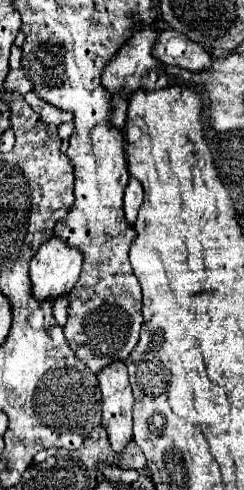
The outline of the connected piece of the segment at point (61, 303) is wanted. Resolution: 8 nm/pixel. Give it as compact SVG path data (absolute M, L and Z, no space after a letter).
M58 300L58 302L54 304L54 308L52 308L52 314L54 314L54 318L56 318L56 322L58 322L60 326L64 326L64 324L66 324L66 318L68 318L66 306L68 306L68 300Z

